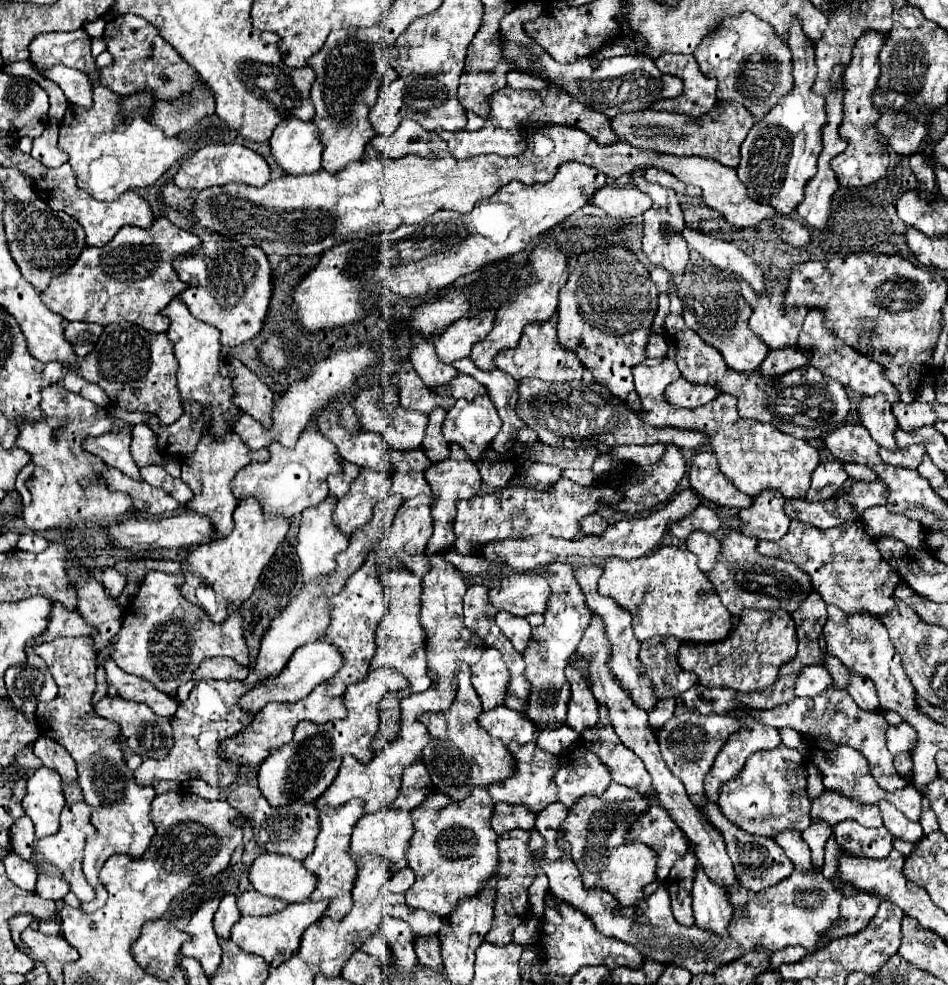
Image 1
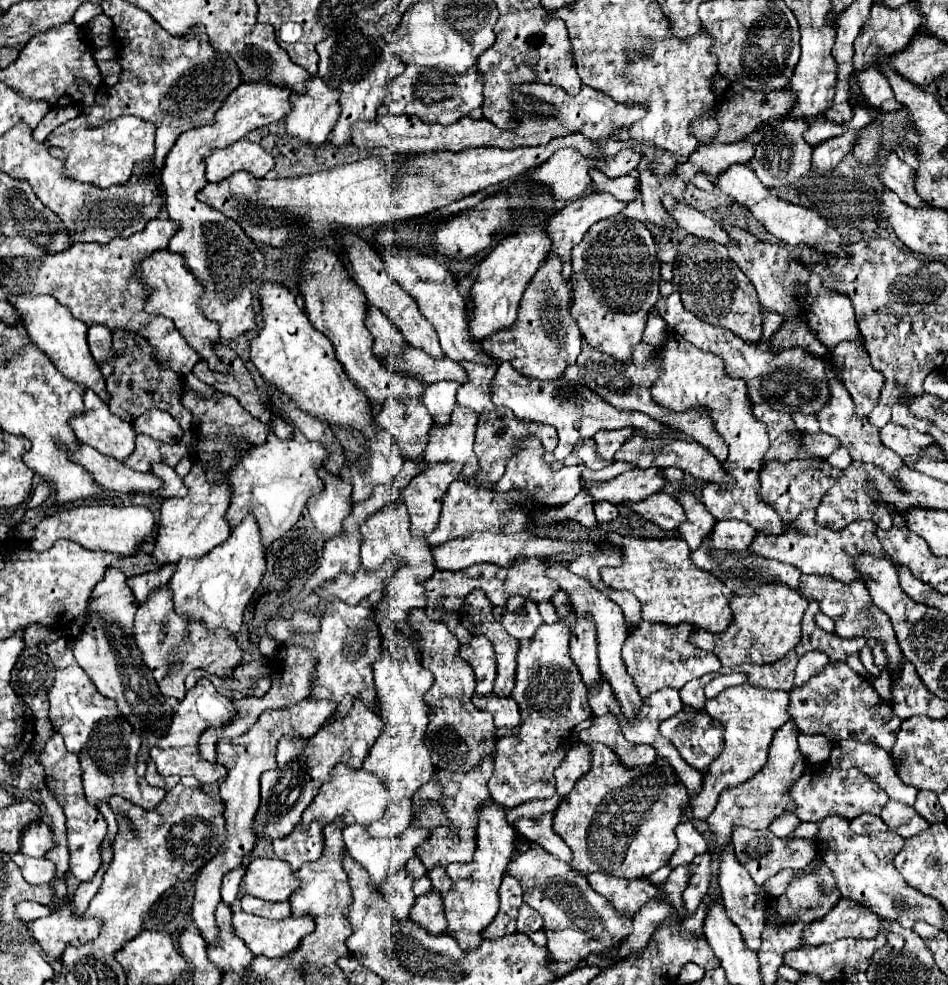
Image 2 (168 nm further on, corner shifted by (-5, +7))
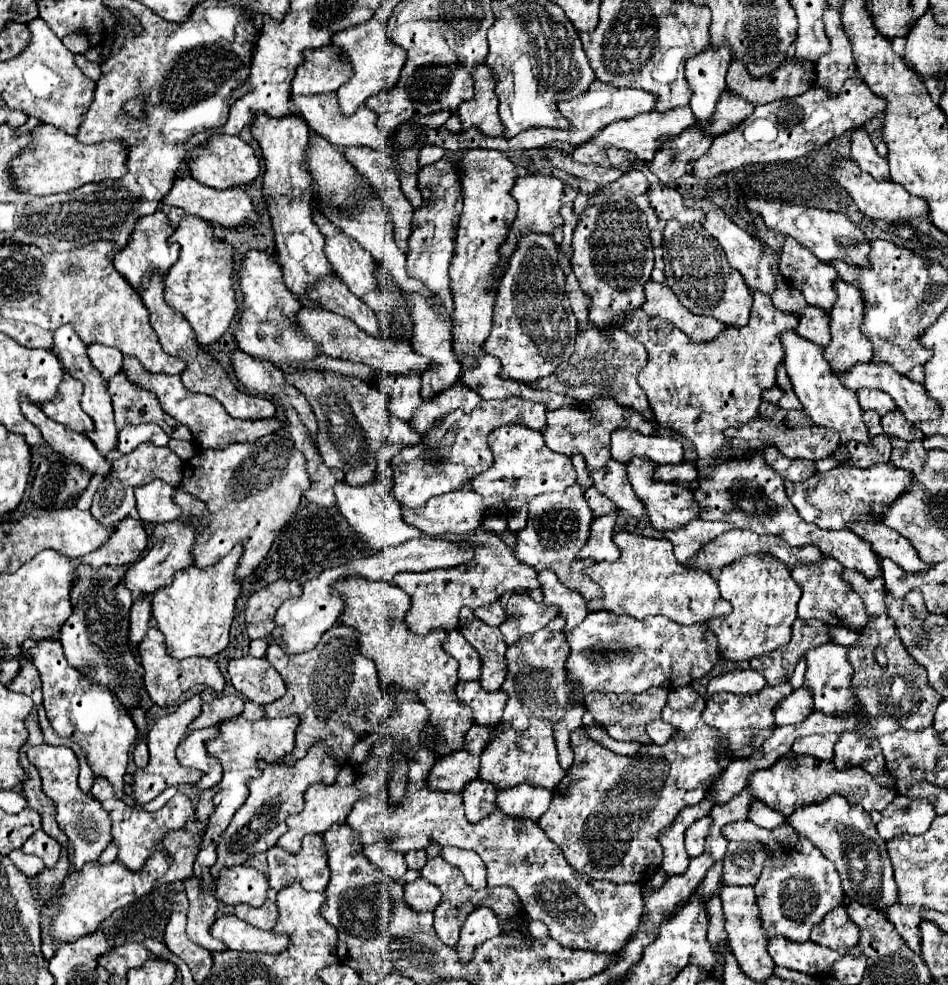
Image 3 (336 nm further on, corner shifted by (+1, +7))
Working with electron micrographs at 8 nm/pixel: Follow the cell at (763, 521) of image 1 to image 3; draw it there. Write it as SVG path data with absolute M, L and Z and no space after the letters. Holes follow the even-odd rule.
M765 446L763 454L765 454L767 464L781 478L789 478L791 482L801 482L801 480L807 480L809 476L817 474L815 464L811 460L791 460L791 458L783 456L775 446Z

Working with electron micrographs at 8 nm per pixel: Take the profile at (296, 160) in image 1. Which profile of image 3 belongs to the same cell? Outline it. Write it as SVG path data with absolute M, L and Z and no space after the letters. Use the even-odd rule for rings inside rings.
M331 44L305 52L305 64L297 68L291 84L291 94L323 94L343 86L353 68L341 58L341 50Z

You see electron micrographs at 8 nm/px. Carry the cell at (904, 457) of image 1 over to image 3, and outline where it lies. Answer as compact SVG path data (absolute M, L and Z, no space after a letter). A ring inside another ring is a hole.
M893 410L889 414L885 414L881 418L881 424L883 424L883 430L887 436L895 436L895 438L901 438L901 440L923 440L923 432L919 428L915 428L913 424L909 424L909 420L905 420L905 416L901 416L901 412Z

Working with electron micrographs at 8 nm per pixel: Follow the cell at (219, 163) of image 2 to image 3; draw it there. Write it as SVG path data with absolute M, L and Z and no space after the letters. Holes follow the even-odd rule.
M211 134L209 140L193 154L193 160L189 160L189 172L191 178L201 182L203 186L211 186L217 190L231 188L233 184L249 184L259 176L259 160L251 146L247 146L239 136L229 134Z

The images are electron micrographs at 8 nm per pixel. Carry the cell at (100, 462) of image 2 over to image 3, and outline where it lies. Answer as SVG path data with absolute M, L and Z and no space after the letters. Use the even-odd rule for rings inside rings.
M25 396L21 398L21 410L23 410L25 418L39 428L41 436L55 452L59 452L65 458L73 460L75 464L83 466L93 476L97 476L97 474L107 476L111 472L109 462L99 454L99 450L93 446L93 442L87 436L73 432L71 428L65 428L63 424L57 424L55 420L45 416L39 406L31 404L31 400Z

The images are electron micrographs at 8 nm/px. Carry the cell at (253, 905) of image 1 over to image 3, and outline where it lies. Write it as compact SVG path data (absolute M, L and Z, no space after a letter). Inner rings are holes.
M269 898L259 908L253 908L249 904L239 904L239 906L235 906L235 914L243 922L247 922L247 924L251 924L255 928L261 928L261 930L273 930L273 926L279 920L279 912L277 912L275 900L269 900Z

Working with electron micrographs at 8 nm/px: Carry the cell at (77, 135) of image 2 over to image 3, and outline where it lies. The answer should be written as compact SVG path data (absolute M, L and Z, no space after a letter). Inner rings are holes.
M37 126L31 130L31 146L21 150L21 154L11 160L11 176L13 186L19 192L47 196L59 192L71 192L87 182L103 182L103 180L119 180L125 176L125 160L127 154L123 152L123 144L119 142L99 142L99 144L81 144L77 138L67 136L65 132L53 126Z

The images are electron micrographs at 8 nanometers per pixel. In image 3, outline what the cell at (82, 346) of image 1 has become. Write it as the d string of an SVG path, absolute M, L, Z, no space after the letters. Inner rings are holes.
M91 344L87 348L91 364L101 372L103 382L107 384L119 370L121 370L121 362L123 362L123 354L117 348L109 348L109 346L101 346L101 344Z

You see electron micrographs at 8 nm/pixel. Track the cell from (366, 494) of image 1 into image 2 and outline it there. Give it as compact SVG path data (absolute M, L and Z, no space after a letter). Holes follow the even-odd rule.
M333 428L337 434L337 440L341 442L345 450L345 466L341 470L341 478L353 486L353 502L365 502L371 498L371 492L379 484L393 484L401 466L403 466L403 456L399 454L399 448L391 436L381 428L377 430L375 440L365 440L363 436L355 432L347 432L345 428Z

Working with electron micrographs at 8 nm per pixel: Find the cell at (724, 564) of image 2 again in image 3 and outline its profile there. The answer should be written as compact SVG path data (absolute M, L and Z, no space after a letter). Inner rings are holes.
M701 518L693 520L693 524L685 524L685 528L677 528L677 532L665 532L665 538L673 544L673 554L679 564L687 564L691 556L695 556L707 542L715 540L719 534L733 528L727 522L705 522Z

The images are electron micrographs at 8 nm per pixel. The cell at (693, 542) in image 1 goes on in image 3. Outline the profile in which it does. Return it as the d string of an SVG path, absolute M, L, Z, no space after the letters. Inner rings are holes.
M641 458L629 460L629 464L627 464L627 478L629 478L635 494L643 500L651 526L655 530L669 530L669 528L685 526L687 522L691 522L693 518L699 516L699 506L697 506L697 500L693 498L693 492L681 482L663 484L661 480L655 480L655 476L653 476L655 468L657 468L657 464L653 464L653 460L641 460Z

